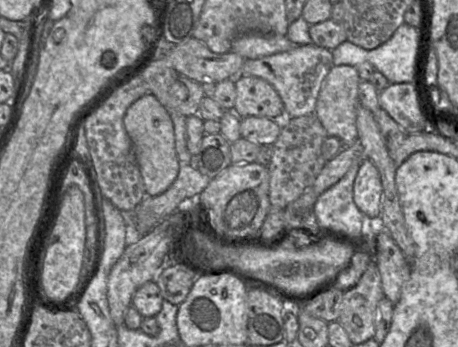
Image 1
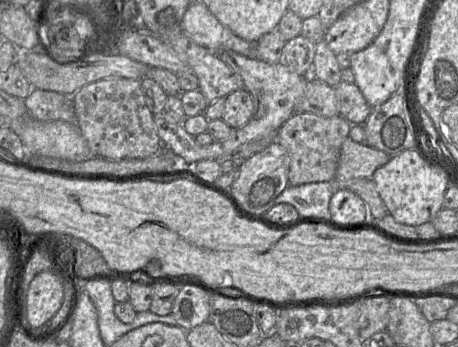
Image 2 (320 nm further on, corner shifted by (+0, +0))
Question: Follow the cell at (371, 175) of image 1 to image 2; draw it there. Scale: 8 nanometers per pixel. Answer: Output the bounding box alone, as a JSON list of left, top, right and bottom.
[330,189,368,226]

